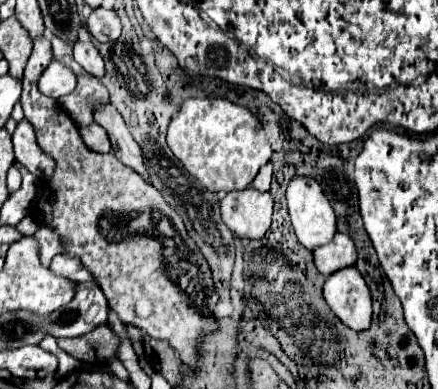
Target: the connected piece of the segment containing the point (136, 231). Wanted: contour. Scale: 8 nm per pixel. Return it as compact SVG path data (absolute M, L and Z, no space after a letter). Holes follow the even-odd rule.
M35 38L33 54L25 66L21 94L25 118L31 120L41 150L57 162L55 174L47 180L39 202L39 208L45 210L45 226L57 230L63 236L67 254L77 256L95 274L109 308L125 326L137 326L151 338L167 340L181 362L195 370L199 362L199 338L219 330L213 314L219 294L211 278L211 268L195 242L187 238L181 216L167 206L161 192L147 186L129 166L117 162L113 152L95 154L87 150L71 118L63 114L53 98L39 92L37 80L51 60L51 42L47 38ZM167 248L171 248L169 260L165 260ZM165 262L171 264L171 278L175 282L167 276ZM141 296L149 296L155 302L151 318L141 320L135 316L133 308Z

